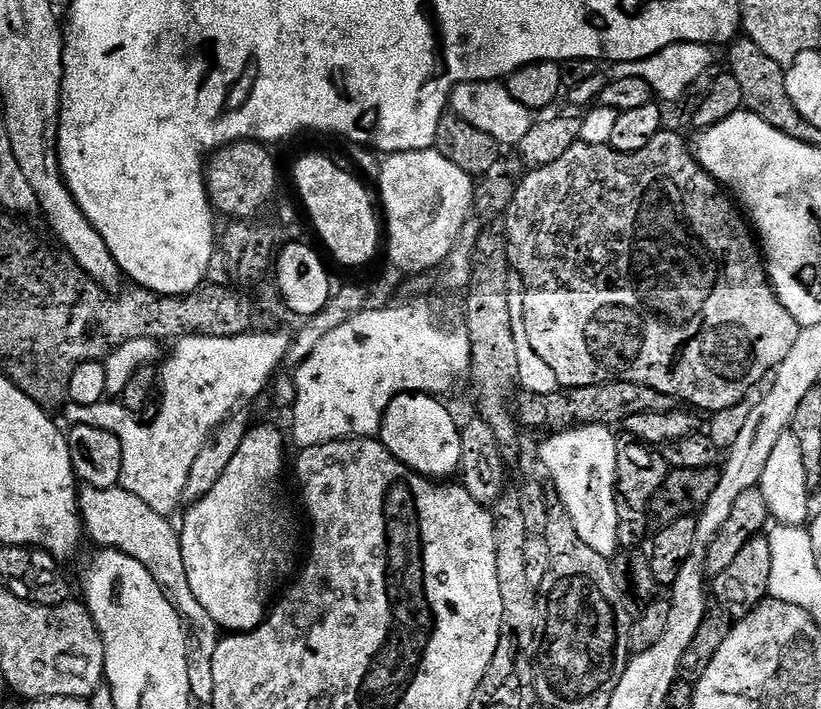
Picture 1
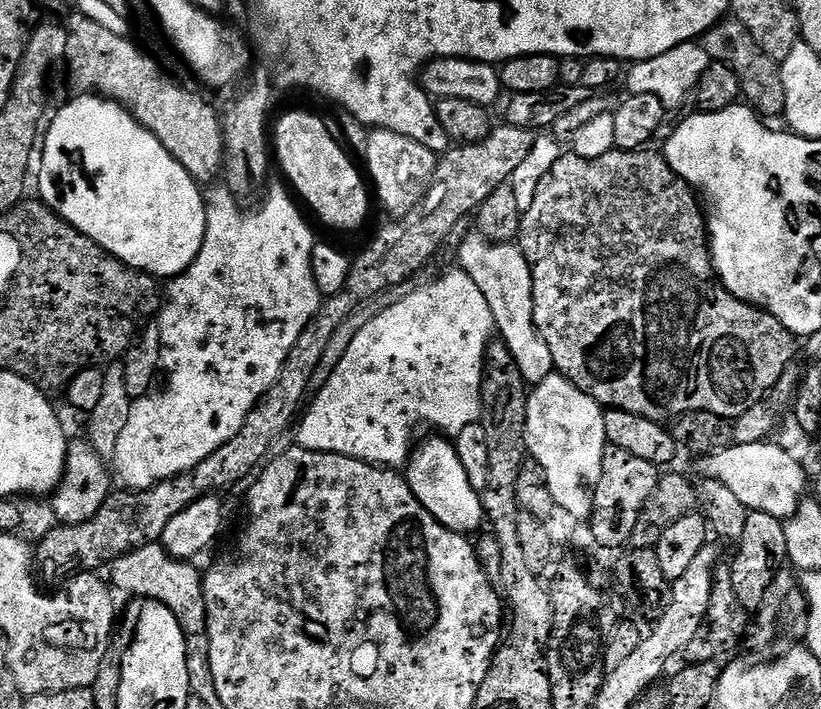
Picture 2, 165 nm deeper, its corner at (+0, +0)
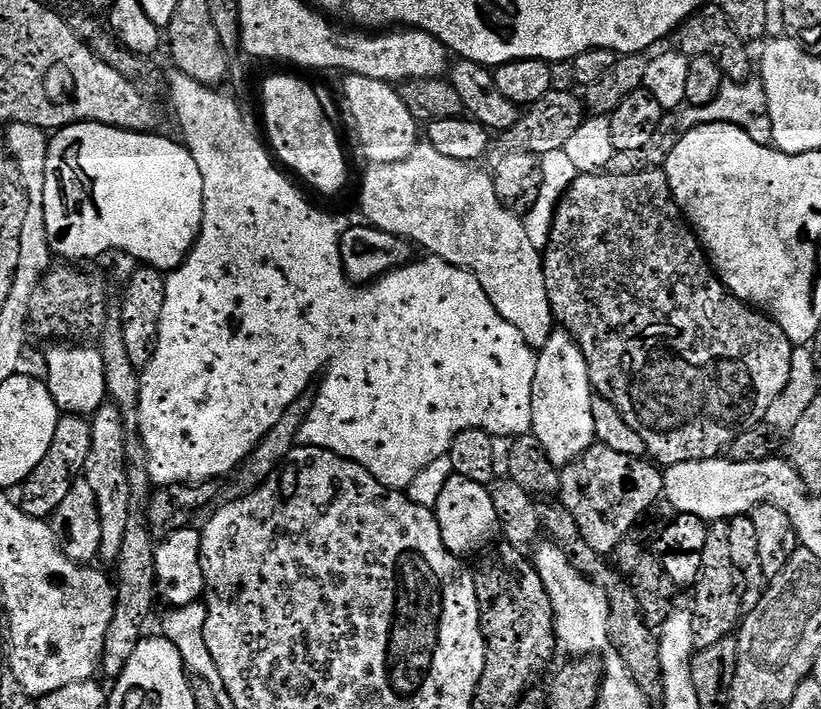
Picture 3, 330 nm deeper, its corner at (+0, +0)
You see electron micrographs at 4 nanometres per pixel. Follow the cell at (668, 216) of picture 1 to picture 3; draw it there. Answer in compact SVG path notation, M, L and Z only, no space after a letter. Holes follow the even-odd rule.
M607 170L577 175L576 180L564 191L564 196L556 206L552 232L542 252L542 263L548 291L548 307L552 309L555 323L575 340L579 355L584 355L584 360L588 363L587 379L598 388L600 384L601 390L608 392L617 414L624 419L624 424L630 431L637 432L640 436L648 436L649 454L647 455L657 465L671 466L695 460L717 459L732 441L733 433L743 429L747 425L744 423L752 415L763 417L768 409L773 407L775 401L784 395L788 385L793 345L788 343L784 331L765 313L751 306L738 306L736 297L709 271L705 261L703 259L700 261L692 253L691 238L676 232L674 225L664 224L668 220L668 208L660 197L660 191L663 193L665 188L666 181L656 170L635 176L619 176Z

